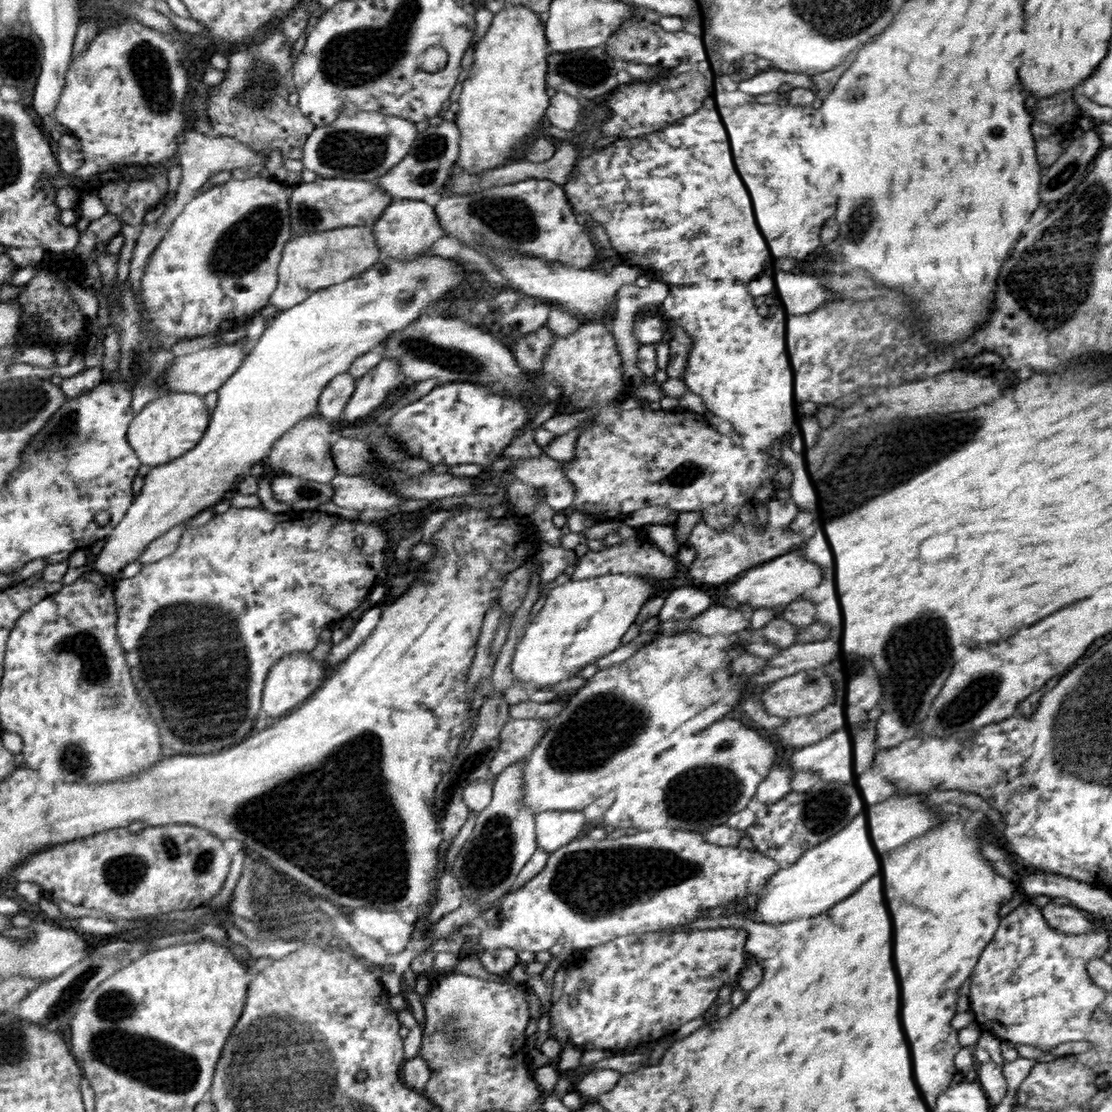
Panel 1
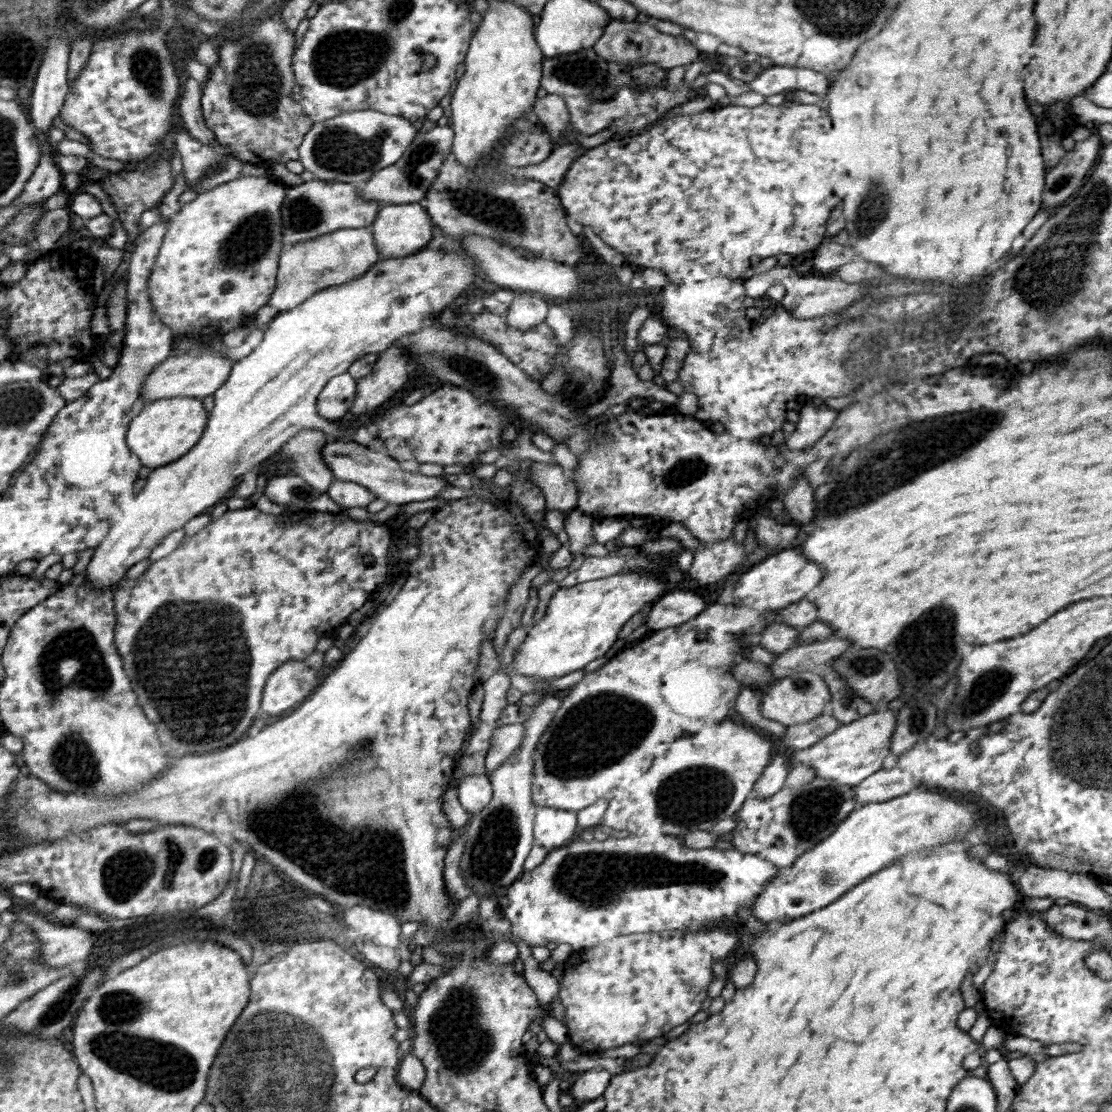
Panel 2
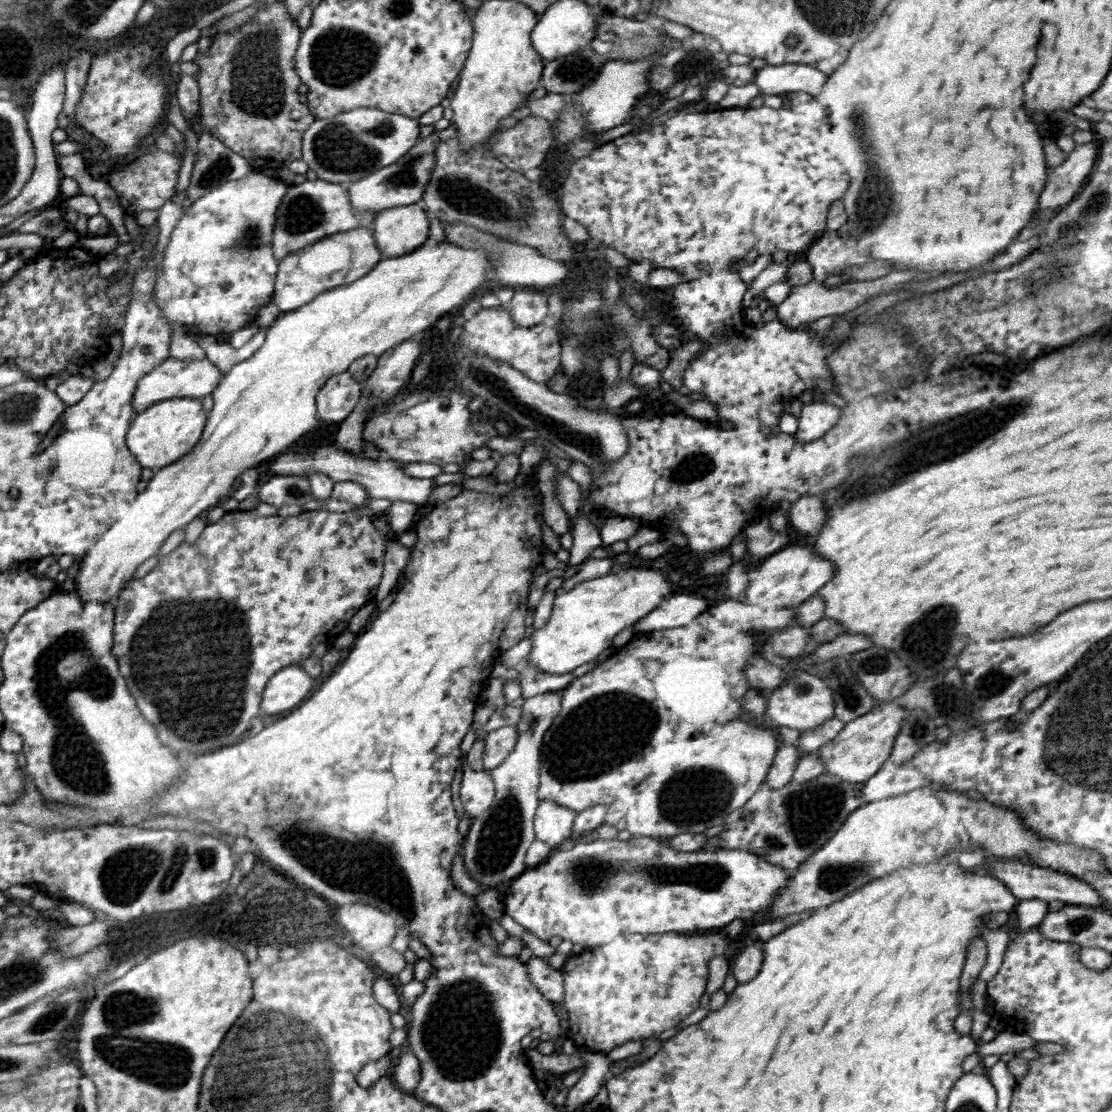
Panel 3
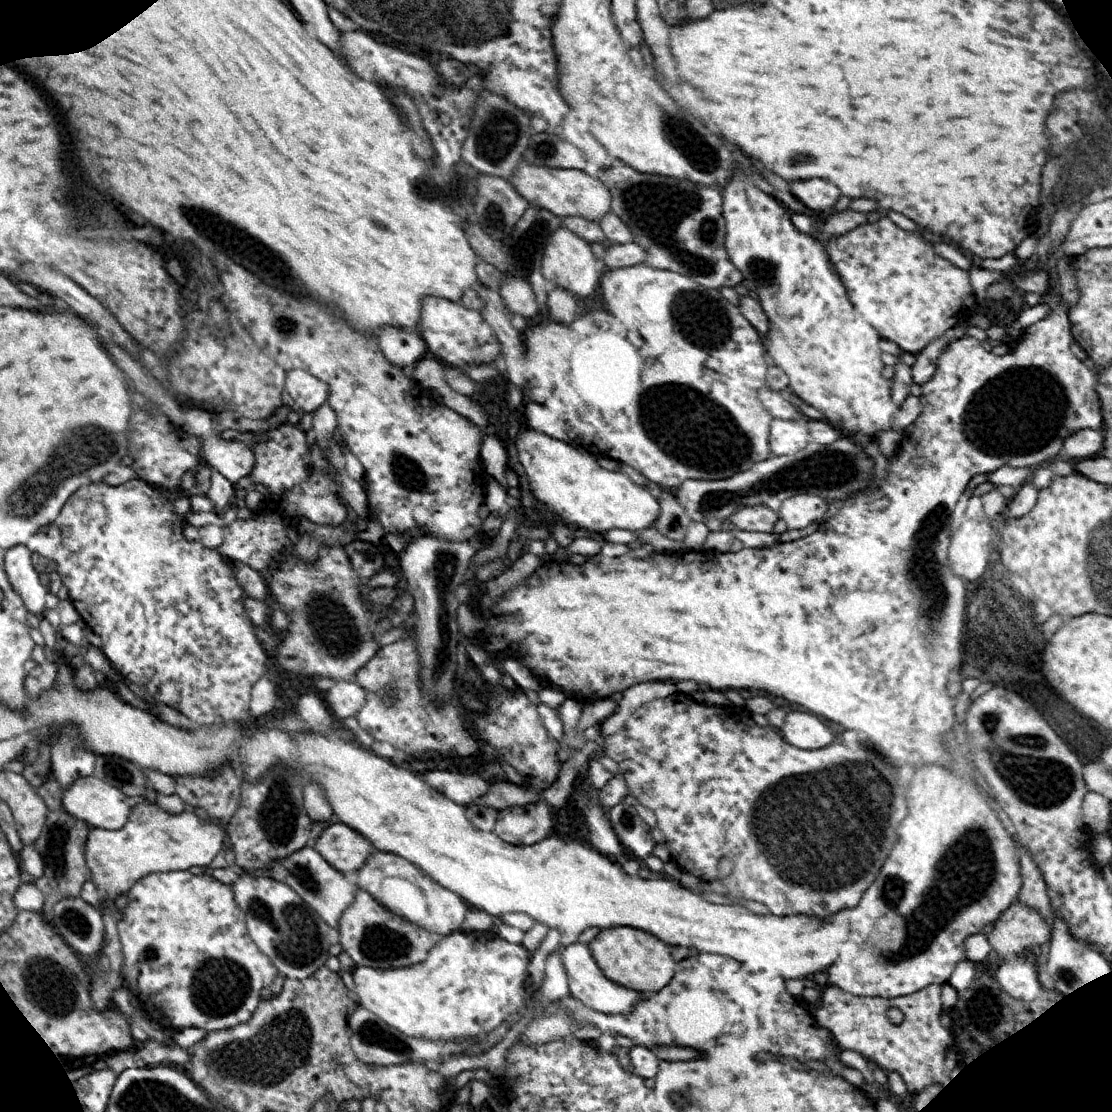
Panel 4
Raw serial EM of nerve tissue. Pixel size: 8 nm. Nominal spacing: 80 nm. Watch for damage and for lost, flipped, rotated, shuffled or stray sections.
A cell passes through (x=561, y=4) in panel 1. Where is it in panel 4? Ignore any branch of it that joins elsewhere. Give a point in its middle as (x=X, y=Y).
(x=88, y=797)

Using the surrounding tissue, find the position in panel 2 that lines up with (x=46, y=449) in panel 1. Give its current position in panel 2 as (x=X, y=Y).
(x=45, y=449)

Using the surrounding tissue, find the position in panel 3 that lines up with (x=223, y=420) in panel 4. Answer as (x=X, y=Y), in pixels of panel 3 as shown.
(x=834, y=328)

